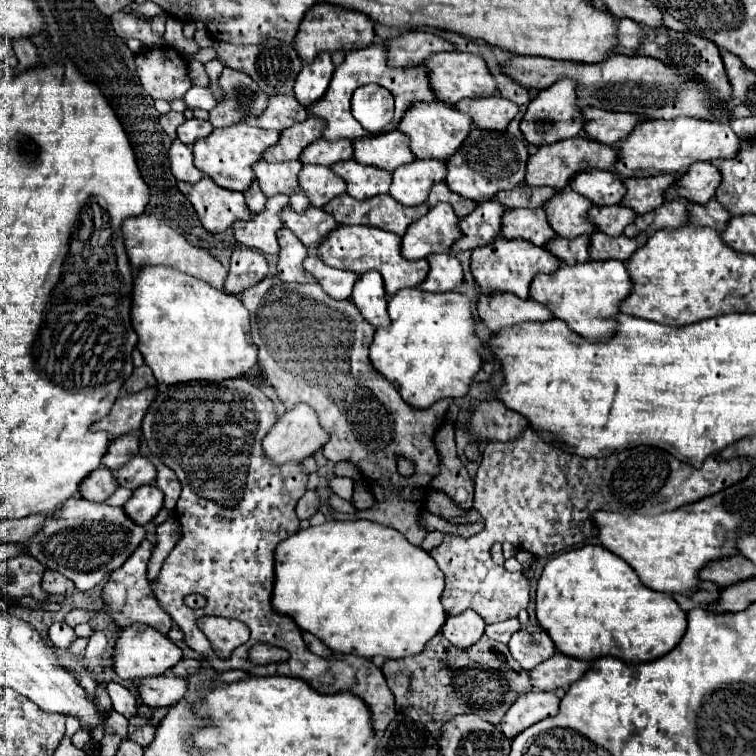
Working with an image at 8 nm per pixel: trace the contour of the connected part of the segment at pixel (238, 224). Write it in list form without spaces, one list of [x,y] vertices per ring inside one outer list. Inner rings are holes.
[[[275,195],[267,199],[267,205],[261,213],[253,215],[249,221],[235,221],[235,239],[251,249],[257,249],[267,255],[279,253],[277,237],[275,233],[283,227],[283,221],[279,219],[279,213],[283,207],[287,207],[289,197]]]

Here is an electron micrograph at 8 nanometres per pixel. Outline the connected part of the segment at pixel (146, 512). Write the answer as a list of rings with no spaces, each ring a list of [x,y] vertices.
[[[145,485],[133,491],[133,497],[123,505],[125,515],[137,525],[149,523],[163,507],[163,493],[155,485]]]

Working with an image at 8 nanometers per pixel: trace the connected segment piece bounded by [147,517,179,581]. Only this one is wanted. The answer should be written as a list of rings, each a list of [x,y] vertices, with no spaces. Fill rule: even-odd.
[[[169,517],[163,525],[157,527],[157,543],[155,543],[153,555],[149,559],[149,569],[147,569],[149,581],[157,581],[161,565],[165,557],[171,553],[173,545],[177,543],[177,537],[179,537],[179,523],[175,517]]]

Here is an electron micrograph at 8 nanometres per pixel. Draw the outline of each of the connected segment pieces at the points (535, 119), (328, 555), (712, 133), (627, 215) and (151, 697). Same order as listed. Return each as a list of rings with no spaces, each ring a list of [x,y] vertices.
[[[561,79],[549,89],[539,91],[539,95],[529,103],[527,113],[521,119],[521,131],[527,143],[541,147],[549,143],[557,143],[569,137],[577,137],[583,131],[581,111],[577,109],[577,85],[571,79]]]
[[[325,521],[323,525],[317,527],[307,527],[297,531],[295,535],[287,537],[285,541],[281,541],[281,545],[277,545],[275,549],[275,585],[273,585],[273,609],[277,609],[277,613],[287,613],[287,617],[291,617],[303,631],[313,633],[317,639],[321,639],[329,649],[339,651],[339,653],[351,653],[357,657],[375,657],[381,655],[385,659],[401,659],[401,657],[409,657],[409,655],[417,655],[423,651],[425,643],[435,637],[441,629],[441,625],[447,619],[447,613],[441,605],[441,593],[445,587],[445,579],[441,569],[437,567],[437,563],[433,561],[433,557],[423,551],[421,547],[411,545],[399,531],[379,525],[379,523],[371,523],[371,521]]]
[[[677,117],[671,121],[665,119],[647,119],[641,121],[635,131],[621,139],[617,151],[621,153],[617,161],[617,173],[623,179],[629,177],[649,177],[657,173],[683,175],[687,167],[695,161],[715,161],[715,159],[733,159],[739,151],[741,139],[733,133],[727,123],[701,121],[693,117]]]
[[[609,205],[609,207],[591,207],[589,209],[589,221],[597,225],[597,231],[609,233],[609,237],[617,237],[623,233],[623,229],[633,223],[635,213],[633,209],[627,209],[623,205]]]
[[[159,675],[147,677],[137,681],[139,699],[143,705],[157,709],[157,707],[171,707],[181,701],[187,691],[187,681],[175,675]]]

